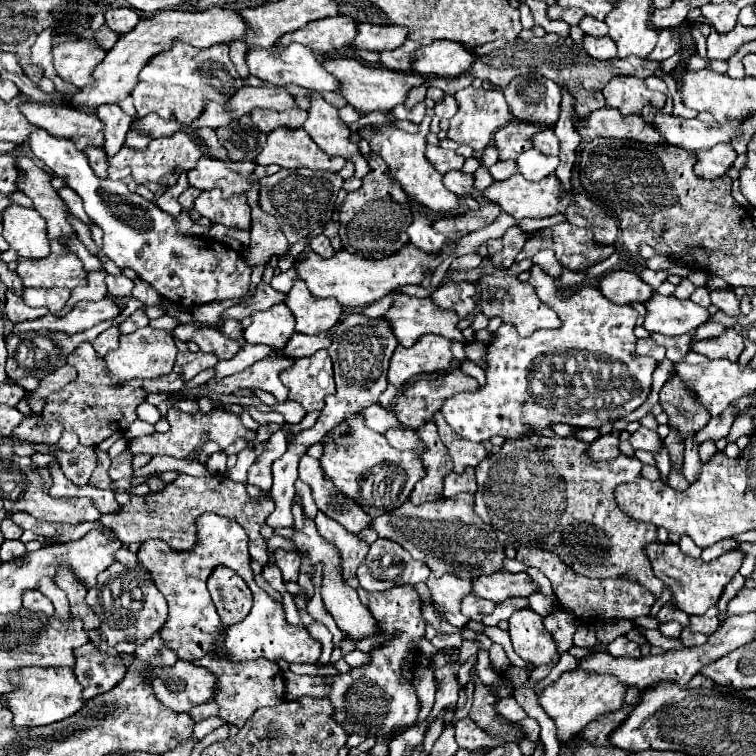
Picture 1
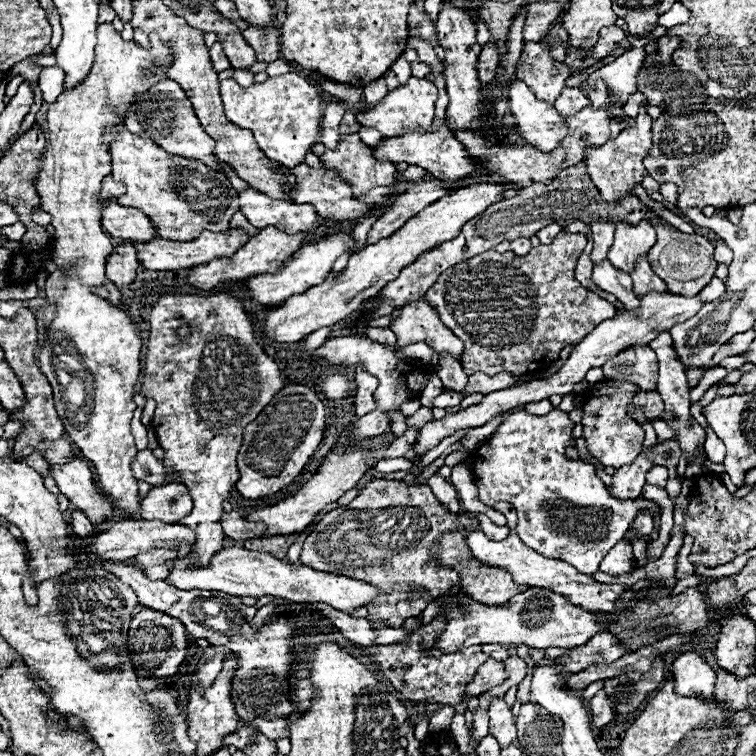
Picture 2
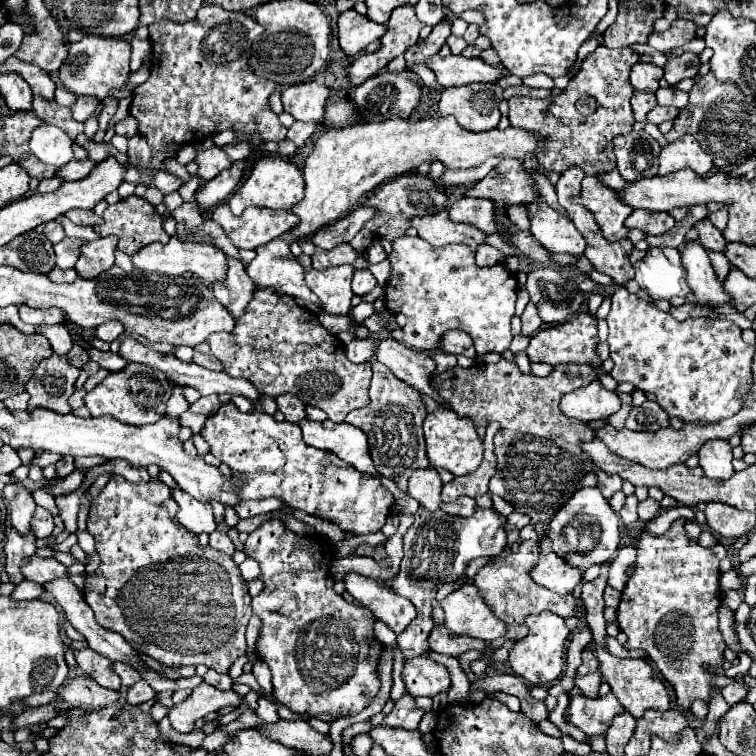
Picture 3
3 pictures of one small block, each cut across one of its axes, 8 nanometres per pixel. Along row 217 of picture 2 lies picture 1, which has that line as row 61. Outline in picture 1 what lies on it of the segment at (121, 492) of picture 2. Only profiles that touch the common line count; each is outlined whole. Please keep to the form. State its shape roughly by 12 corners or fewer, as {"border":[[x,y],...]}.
{"border":[[86,40],[56,44],[58,76],[76,88],[90,84],[106,50]]}

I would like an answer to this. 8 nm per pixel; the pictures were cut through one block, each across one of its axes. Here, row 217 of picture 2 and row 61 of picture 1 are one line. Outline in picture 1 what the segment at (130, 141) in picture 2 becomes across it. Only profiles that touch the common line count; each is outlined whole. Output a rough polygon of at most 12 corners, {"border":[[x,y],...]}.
{"border":[[174,42],[148,60],[132,98],[190,124],[242,78],[226,44]]}

